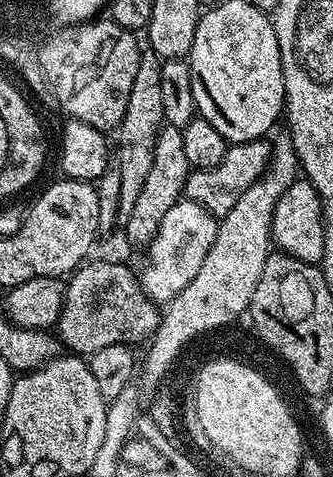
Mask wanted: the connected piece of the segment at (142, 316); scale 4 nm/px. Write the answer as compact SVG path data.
M92 261L74 269L65 285L65 302L55 326L60 344L64 348L66 345L69 348L66 350L70 354L88 355L101 350L102 347L112 345L137 347L140 341L148 342L160 325L162 310L158 302L149 300L134 270L132 273L127 266L120 265L117 261Z

